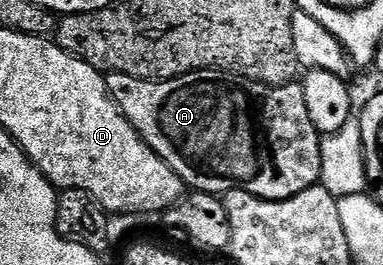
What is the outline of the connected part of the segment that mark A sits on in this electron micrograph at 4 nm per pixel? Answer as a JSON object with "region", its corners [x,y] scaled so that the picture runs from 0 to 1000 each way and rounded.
{"region":[[[287,272],[274,317],[316,423],[394,570],[496,713],[585,732],[621,709],[689,755],[747,755],[820,706],[838,675],[841,517],[802,430],[796,336],[783,313],[681,317],[595,272],[501,272],[454,302],[355,302]]]}

